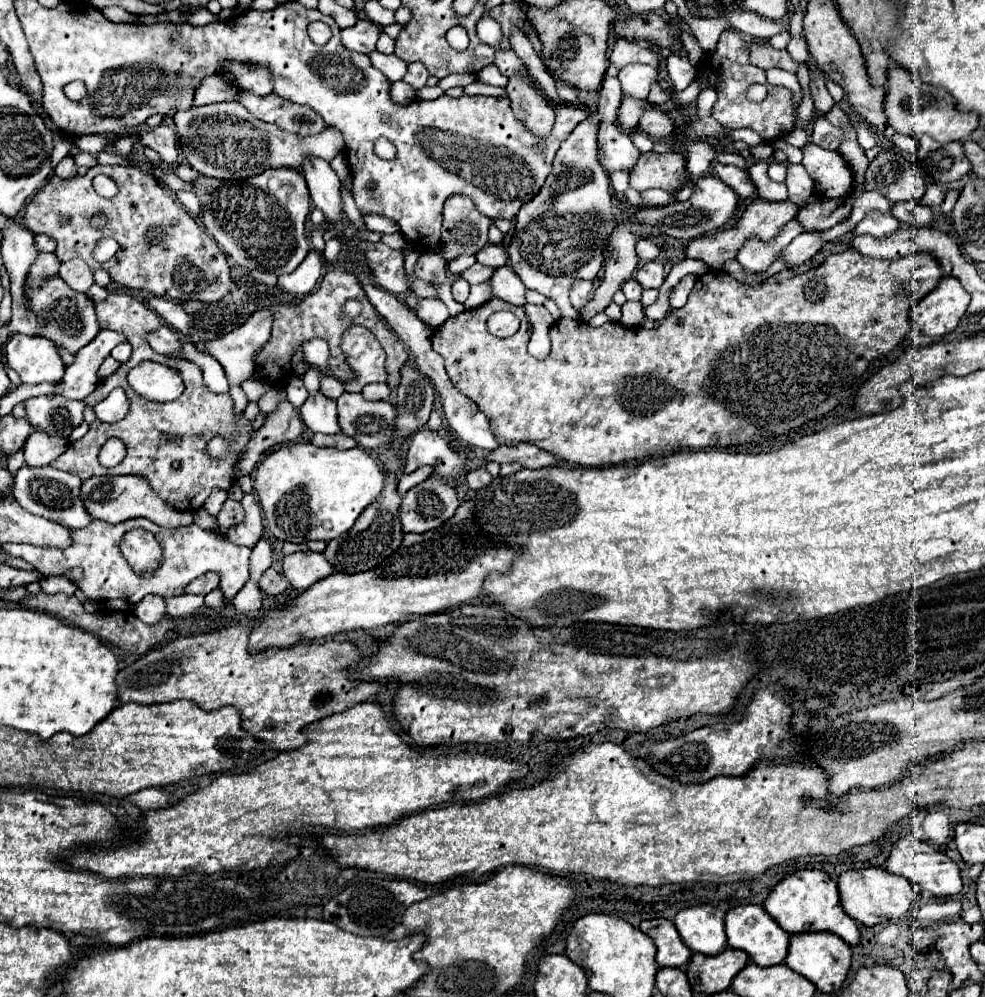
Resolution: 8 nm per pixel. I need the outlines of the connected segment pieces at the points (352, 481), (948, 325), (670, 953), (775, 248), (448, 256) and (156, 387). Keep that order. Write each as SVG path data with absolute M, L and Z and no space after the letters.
M291 444L271 452L259 466L255 476L255 490L263 506L267 528L271 534L285 542L311 542L311 540L333 540L343 532L349 532L357 516L377 498L383 490L383 468L375 456L363 448L337 450L337 448L317 448L313 444Z
M945 276L937 288L911 310L913 326L927 336L947 336L957 328L967 304L969 294L959 280Z
M665 918L643 920L641 932L647 934L657 946L657 964L669 968L681 968L691 958L691 950L683 944L675 924Z
M793 218L791 222L787 222L783 226L783 232L779 232L779 236L775 236L775 240L771 240L771 244L763 244L763 240L747 240L747 244L743 244L743 248L737 254L737 260L743 268L751 270L751 272L763 272L767 270L775 256L779 256L779 252L799 234L809 232L801 226L801 222L797 218Z
M451 196L451 200L445 202L443 234L437 252L445 258L445 262L463 254L477 254L489 242L489 224L491 220L475 210L467 196Z
M159 362L137 364L129 372L131 388L143 398L155 402L169 402L183 394L183 378L175 368L163 366Z

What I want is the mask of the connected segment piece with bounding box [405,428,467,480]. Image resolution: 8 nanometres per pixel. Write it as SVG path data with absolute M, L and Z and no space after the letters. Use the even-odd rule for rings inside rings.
M423 428L415 432L411 438L407 460L405 460L405 474L411 474L419 466L435 466L435 474L453 480L467 472L467 466L459 458L455 450L433 430Z

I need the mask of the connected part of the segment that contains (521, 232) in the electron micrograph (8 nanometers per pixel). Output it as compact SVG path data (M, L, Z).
M591 114L591 118L581 122L561 144L553 160L553 172L539 196L519 210L515 236L509 244L511 266L521 282L553 298L565 318L579 316L575 308L571 308L569 288L577 278L595 280L603 262L603 248L615 228L619 210L613 202L609 174L597 158L597 128L599 116Z

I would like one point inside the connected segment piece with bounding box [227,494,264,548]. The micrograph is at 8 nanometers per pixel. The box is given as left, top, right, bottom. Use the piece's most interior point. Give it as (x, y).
(247, 533)

